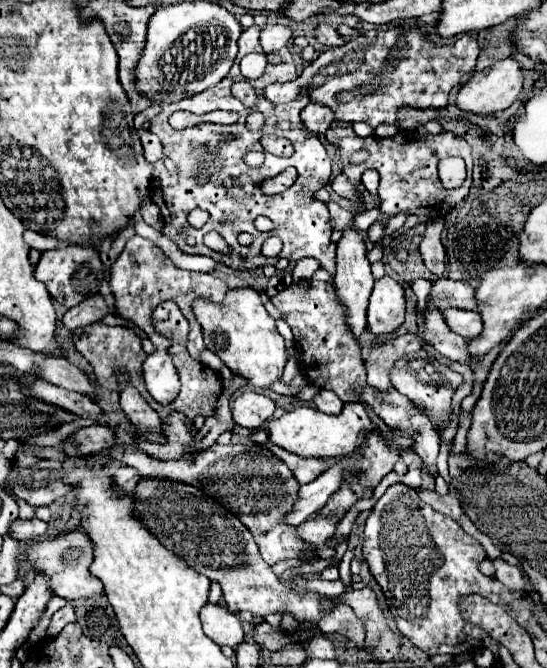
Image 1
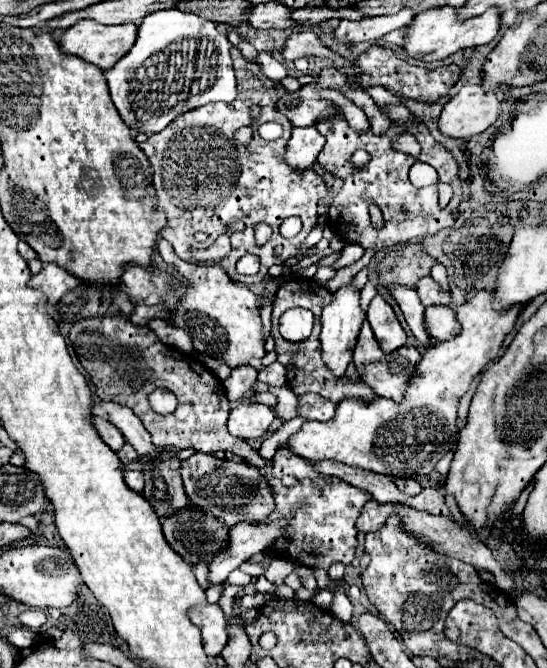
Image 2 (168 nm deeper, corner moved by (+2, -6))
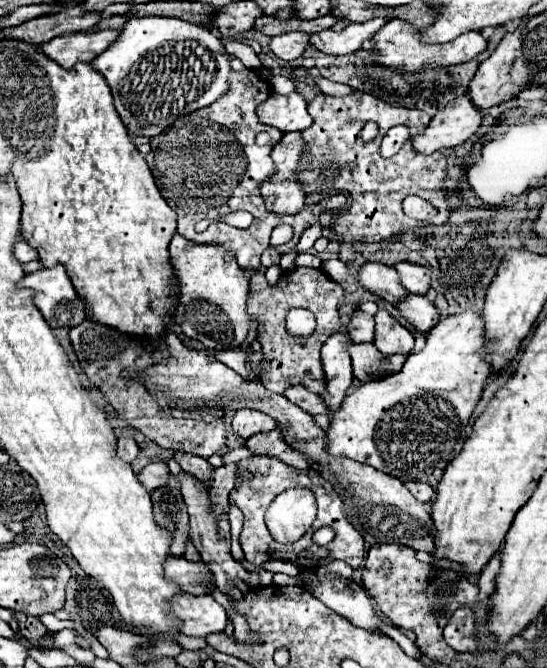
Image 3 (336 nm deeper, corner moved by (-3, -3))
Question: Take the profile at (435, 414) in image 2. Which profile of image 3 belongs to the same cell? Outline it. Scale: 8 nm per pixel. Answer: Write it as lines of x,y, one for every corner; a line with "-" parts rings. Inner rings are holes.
465,311
461,315
443,317
429,331
427,345
421,351
413,351
401,371
369,381
345,397
343,407
333,413
333,421
327,431
327,451
331,455
343,455
355,459
357,463
371,465
387,475
411,481
423,481
431,477
435,469
445,469
459,455
467,439
465,427
491,373
483,357
477,355
483,343
483,317
479,313

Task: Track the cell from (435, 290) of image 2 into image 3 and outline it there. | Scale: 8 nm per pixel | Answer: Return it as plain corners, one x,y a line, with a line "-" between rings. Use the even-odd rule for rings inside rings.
401,261
395,265
397,273
399,273
399,281
401,285
409,291
409,293
419,293
425,295
429,291
429,267
423,265
415,265
409,261

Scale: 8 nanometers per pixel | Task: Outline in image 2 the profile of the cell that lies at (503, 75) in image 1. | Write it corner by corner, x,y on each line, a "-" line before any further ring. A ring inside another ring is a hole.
464,84
460,92
450,98
440,114
440,132
450,138
466,138
490,128
502,106
500,90
486,92
482,84

